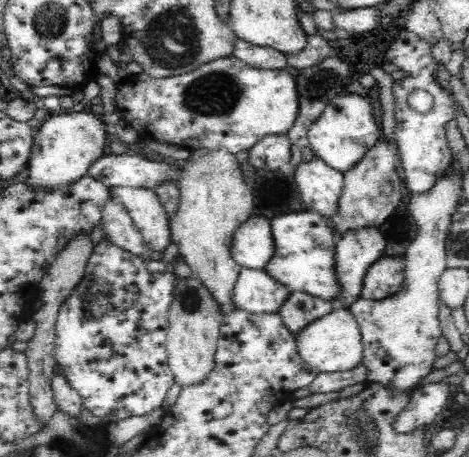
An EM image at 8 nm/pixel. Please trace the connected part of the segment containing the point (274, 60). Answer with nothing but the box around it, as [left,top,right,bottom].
[233,40,286,69]

